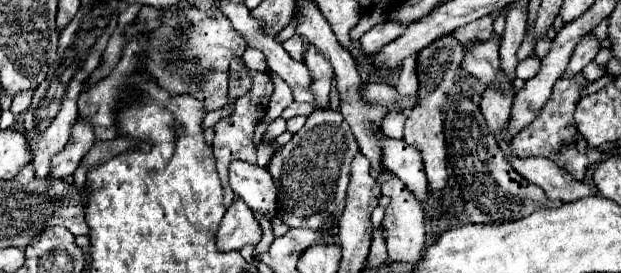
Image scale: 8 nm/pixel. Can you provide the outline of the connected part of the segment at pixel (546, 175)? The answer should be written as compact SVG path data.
M506 156L510 166L528 182L540 186L550 200L574 202L592 194L592 188L574 180L566 170L548 158L518 158Z

